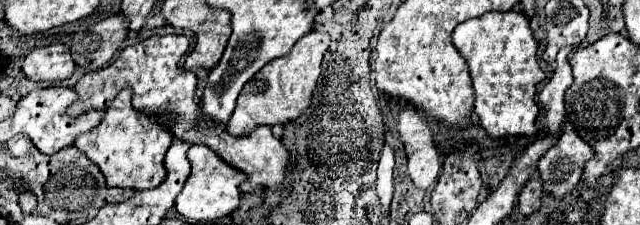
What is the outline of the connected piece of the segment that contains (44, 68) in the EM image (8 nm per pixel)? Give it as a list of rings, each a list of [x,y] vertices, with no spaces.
[[[63,44],[35,48],[25,56],[23,72],[29,80],[43,80],[43,82],[57,82],[65,80],[73,74],[75,64],[71,60],[69,50]]]

